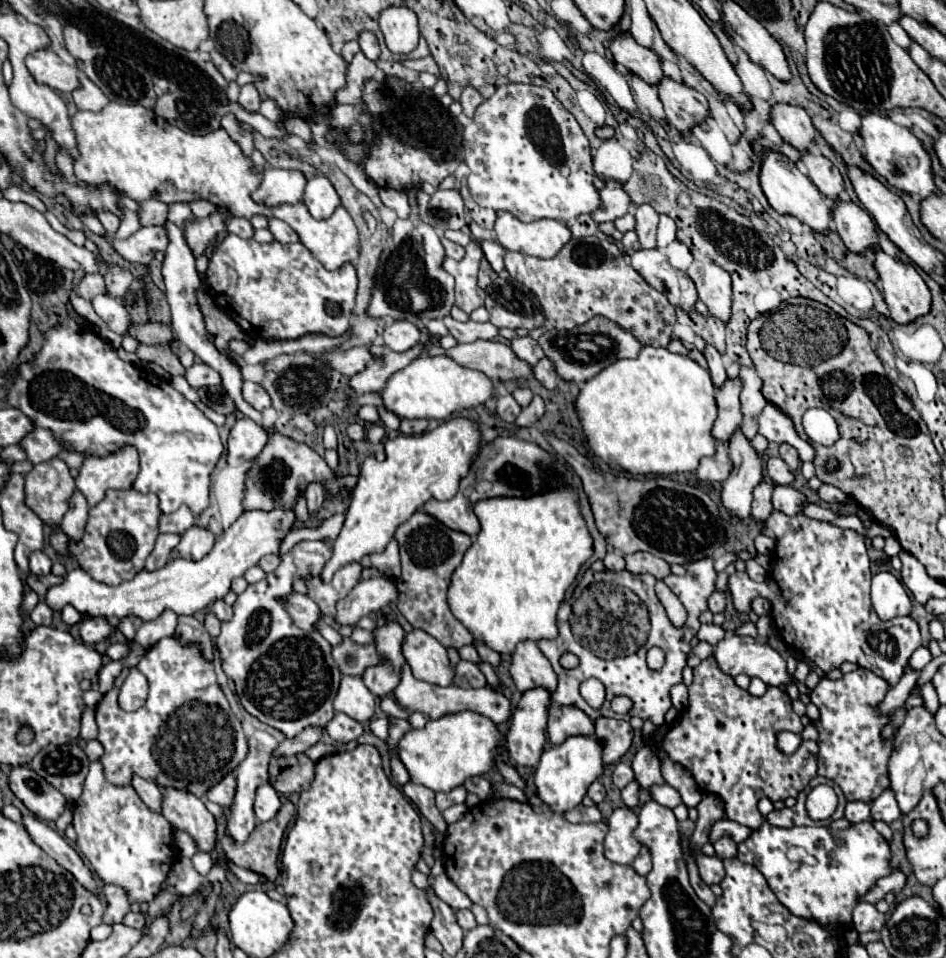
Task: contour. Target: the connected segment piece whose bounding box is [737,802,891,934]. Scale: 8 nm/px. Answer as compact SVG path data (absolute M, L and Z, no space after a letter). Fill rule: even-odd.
M759 804L759 810L763 814L763 826L739 846L737 858L759 868L779 902L793 914L813 918L819 924L829 924L833 934L841 934L845 928L851 928L851 910L855 908L859 894L867 892L877 878L891 874L891 850L887 840L871 822L849 824L849 828L843 830L843 836L837 836L825 826L777 828L767 822L771 804ZM791 846L805 848L817 864L809 866L805 862L791 862L787 858L787 850Z

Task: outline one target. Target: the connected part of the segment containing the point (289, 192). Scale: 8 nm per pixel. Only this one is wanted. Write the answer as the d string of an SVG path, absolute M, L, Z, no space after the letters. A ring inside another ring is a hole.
M267 168L263 172L261 186L253 192L253 198L267 206L277 206L285 202L293 204L303 198L305 186L307 186L307 176L299 174L299 170Z

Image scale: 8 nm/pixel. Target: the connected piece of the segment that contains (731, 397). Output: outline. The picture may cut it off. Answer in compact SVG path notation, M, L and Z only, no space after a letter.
M727 378L727 382L715 390L719 416L713 426L713 436L721 442L727 442L729 436L739 428L739 422L743 420L743 412L739 410L741 388L743 388L741 378Z

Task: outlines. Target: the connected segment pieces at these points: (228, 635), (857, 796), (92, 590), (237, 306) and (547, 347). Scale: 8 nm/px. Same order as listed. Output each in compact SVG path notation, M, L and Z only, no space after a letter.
M305 540L295 544L281 556L281 564L265 580L251 584L241 592L233 604L233 618L221 622L217 646L221 654L223 672L235 682L237 696L245 710L261 722L281 730L287 738L295 738L307 726L327 726L333 718L333 700L341 682L339 666L331 658L331 644L319 638L305 638L307 632L293 626L283 598L293 594L293 580L301 578L307 586L307 596L317 606L335 616L335 606L361 580L361 564L351 562L335 572L331 582L319 578L327 558L331 558L329 540Z
M855 670L841 680L821 678L811 692L811 702L819 708L819 776L837 782L847 800L873 802L887 786L887 762L891 756L891 740L883 742L881 728L889 720L877 716L877 704L883 700L889 684L871 670Z
M247 510L215 540L213 550L201 560L175 558L159 570L143 570L133 580L121 582L117 586L95 582L85 570L75 568L61 584L51 586L43 600L57 612L71 604L79 614L107 618L137 616L141 620L155 620L159 614L163 614L163 610L191 616L199 610L205 610L217 598L223 598L229 592L231 580L257 566L263 556L279 554L281 542L291 532L295 520L295 510Z
M227 234L209 260L205 288L217 300L217 306L253 340L295 340L305 334L341 336L349 330L357 292L357 272L353 264L343 264L333 272L325 270L325 266L303 244L259 244L253 238L243 240L235 234Z
M595 316L589 322L585 322L583 326L577 326L575 330L549 328L539 338L539 344L545 352L545 356L551 358L551 362L555 364L557 374L563 380L575 380L575 382L591 380L595 374L599 374L599 370L603 370L603 366L609 366L615 360L637 358L639 350L643 348L643 344L631 332L623 330L621 326L617 326L615 322L611 322L609 318L603 318L603 316Z

